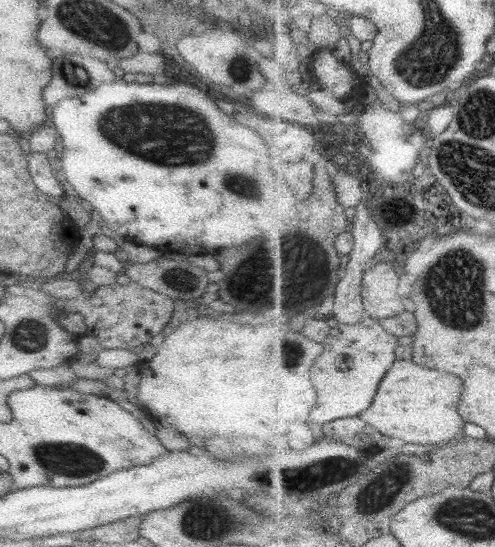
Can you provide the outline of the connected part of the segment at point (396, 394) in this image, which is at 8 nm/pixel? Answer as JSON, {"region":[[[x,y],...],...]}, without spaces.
{"region":[[[397,359],[392,366],[392,369],[389,370],[389,372],[385,375],[385,378],[381,381],[381,384],[379,385],[379,390],[377,390],[377,396],[375,396],[375,402],[373,402],[373,404],[371,404],[371,408],[369,408],[369,410],[365,410],[365,412],[363,412],[363,414],[361,414],[361,418],[363,418],[363,420],[365,420],[365,422],[367,422],[367,424],[371,424],[371,426],[373,426],[373,429],[379,430],[379,432],[381,432],[381,434],[385,434],[385,436],[397,436],[397,438],[403,438],[403,440],[405,440],[405,442],[399,442],[399,443],[405,443],[405,444],[427,444],[427,445],[442,445],[442,444],[449,444],[450,442],[452,442],[455,439],[455,436],[457,436],[457,434],[462,434],[462,430],[463,430],[463,426],[465,426],[465,420],[463,418],[461,418],[461,414],[459,414],[459,400],[461,400],[461,394],[463,394],[463,388],[464,388],[464,380],[462,378],[459,378],[457,375],[453,374],[453,373],[449,373],[440,369],[430,369],[424,366],[421,366],[417,363],[415,363],[413,360],[401,360],[401,359]]]}

